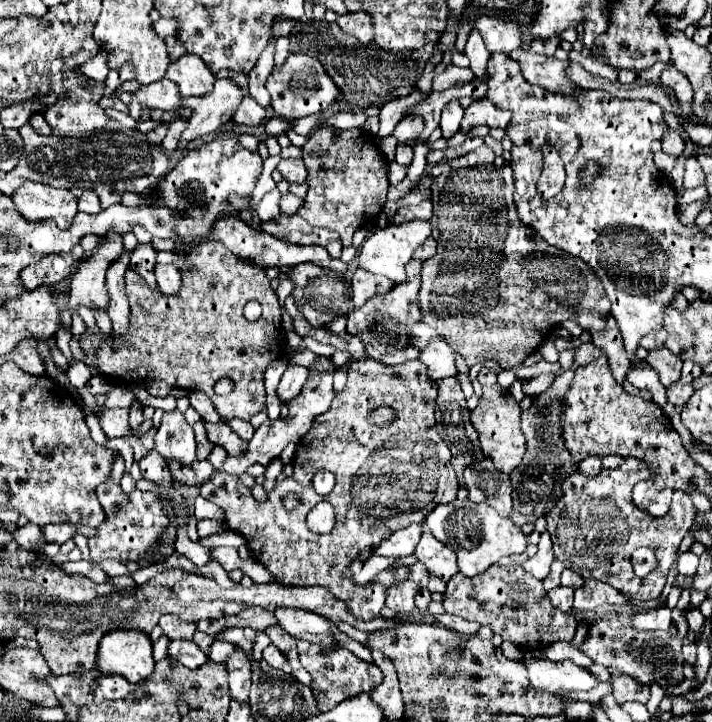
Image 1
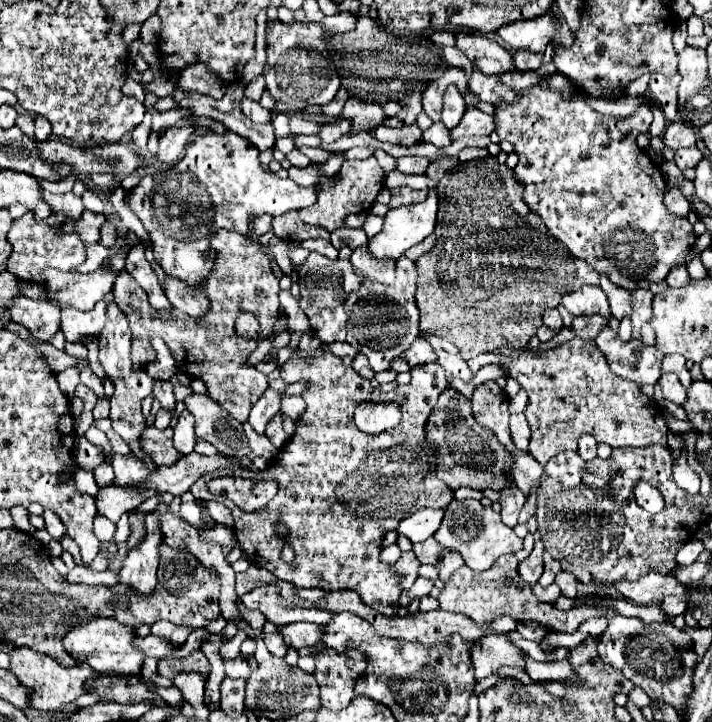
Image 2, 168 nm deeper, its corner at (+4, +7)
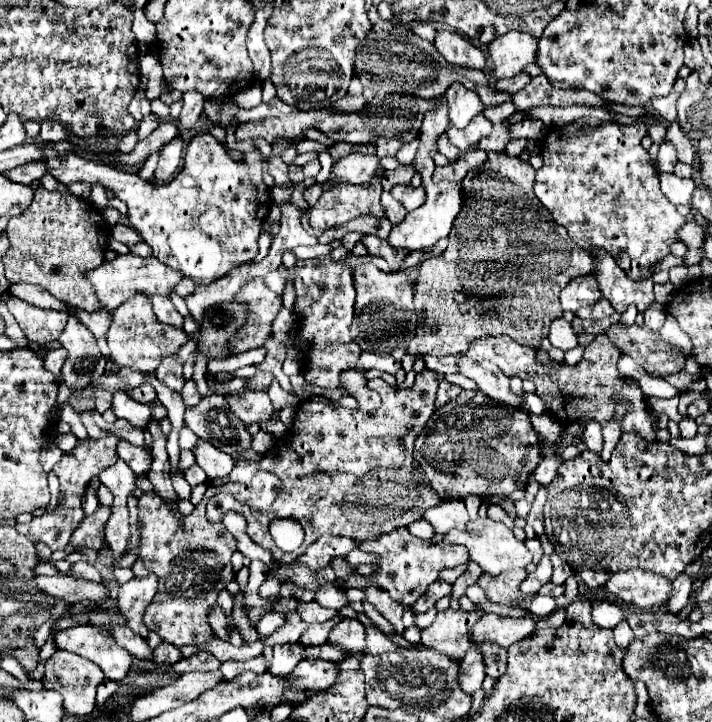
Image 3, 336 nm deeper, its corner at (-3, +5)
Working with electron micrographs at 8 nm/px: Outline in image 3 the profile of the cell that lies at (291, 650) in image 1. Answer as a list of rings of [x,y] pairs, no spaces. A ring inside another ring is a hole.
[[[344,618],[328,634],[330,644],[340,644],[346,652],[358,654],[364,648],[364,626],[356,618]]]

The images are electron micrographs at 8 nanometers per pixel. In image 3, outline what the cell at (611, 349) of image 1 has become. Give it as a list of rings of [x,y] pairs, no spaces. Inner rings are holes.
[[[582,276],[572,280],[562,292],[560,302],[564,310],[576,312],[582,306],[592,306],[602,298],[602,292],[598,288],[598,282],[594,276]]]

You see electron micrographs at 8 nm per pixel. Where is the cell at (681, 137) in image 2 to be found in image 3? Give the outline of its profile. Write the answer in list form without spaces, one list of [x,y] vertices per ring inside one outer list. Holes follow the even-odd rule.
[[[662,142],[658,152],[658,162],[660,162],[658,164],[660,172],[672,172],[674,164],[678,162],[678,156],[676,156],[676,148],[670,142]]]

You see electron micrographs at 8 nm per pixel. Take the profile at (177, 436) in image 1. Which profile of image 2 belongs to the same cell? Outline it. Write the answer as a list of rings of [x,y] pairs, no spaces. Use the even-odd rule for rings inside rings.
[[[155,380],[155,384],[153,384],[153,396],[159,398],[159,402],[161,402],[161,406],[165,410],[175,410],[173,384],[169,380]]]

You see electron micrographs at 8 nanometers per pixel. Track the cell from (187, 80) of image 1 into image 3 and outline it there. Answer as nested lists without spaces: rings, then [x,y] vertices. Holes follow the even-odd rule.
[[[194,90],[194,92],[184,92],[182,100],[184,100],[184,108],[182,108],[180,118],[178,118],[178,120],[180,120],[180,122],[178,122],[178,130],[180,130],[180,132],[184,132],[184,130],[188,130],[188,128],[192,128],[192,126],[196,124],[196,120],[198,120],[200,114],[202,114],[204,96],[202,96],[198,90]]]

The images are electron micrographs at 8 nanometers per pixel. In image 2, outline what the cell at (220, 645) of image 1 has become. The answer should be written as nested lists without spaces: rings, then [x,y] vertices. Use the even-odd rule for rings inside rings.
[[[237,656],[235,660],[225,660],[225,674],[231,679],[245,679],[250,677],[251,670],[249,664],[245,662],[243,656]]]

